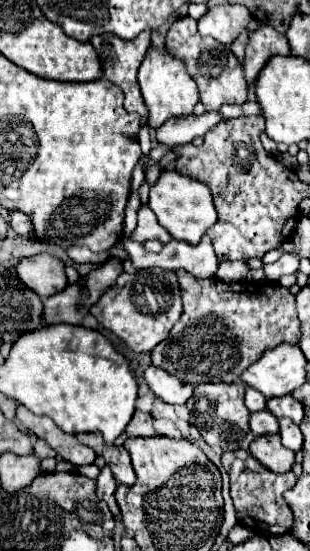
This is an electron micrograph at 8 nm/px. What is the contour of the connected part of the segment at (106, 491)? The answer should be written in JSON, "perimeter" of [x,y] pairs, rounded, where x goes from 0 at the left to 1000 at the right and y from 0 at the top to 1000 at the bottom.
{"perimeter":[[[339,846],[313,868],[313,900],[326,904],[365,904],[377,886],[377,871],[365,868],[365,857],[352,846]]]}

